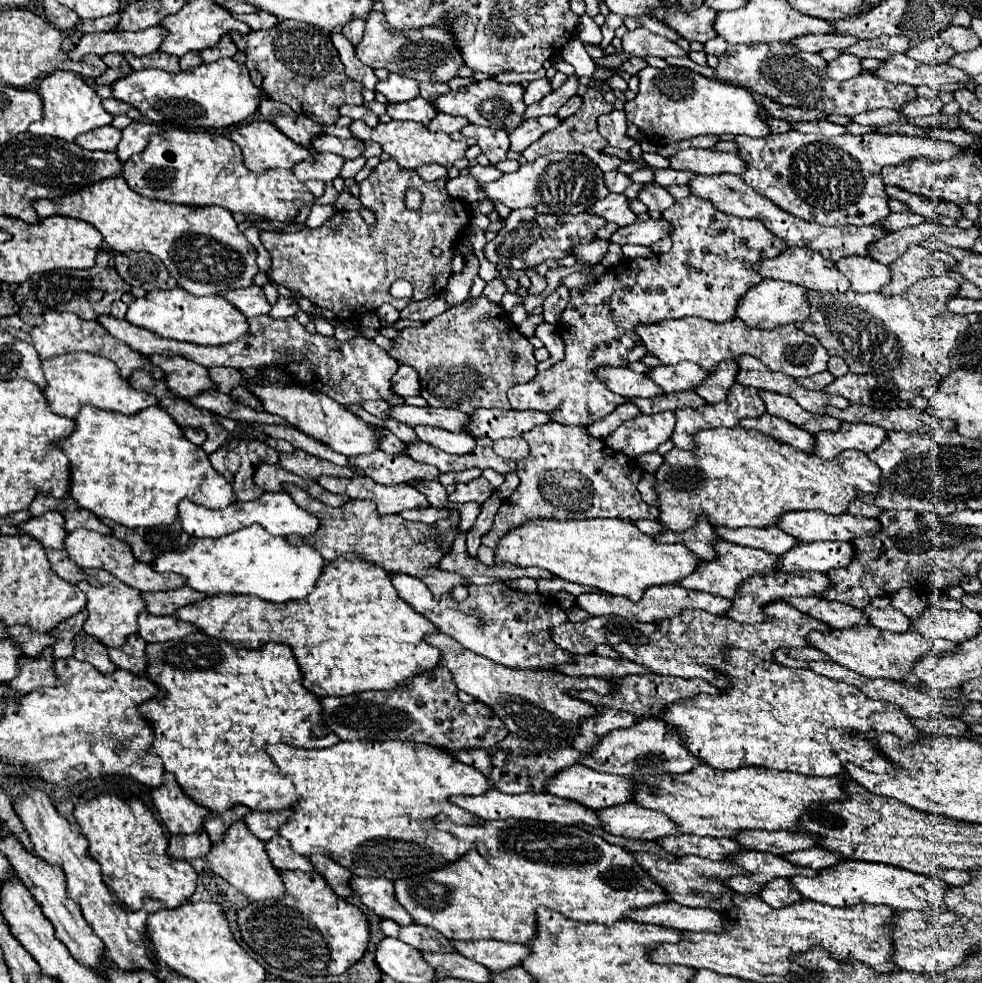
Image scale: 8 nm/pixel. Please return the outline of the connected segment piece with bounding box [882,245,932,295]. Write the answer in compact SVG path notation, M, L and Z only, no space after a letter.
M910 245L910 249L906 249L906 253L900 257L900 261L894 261L890 265L892 283L888 285L888 289L884 287L882 293L884 295L906 293L906 289L910 285L914 285L916 281L926 279L928 275L932 275L930 259L932 259L930 249L920 247L920 245Z

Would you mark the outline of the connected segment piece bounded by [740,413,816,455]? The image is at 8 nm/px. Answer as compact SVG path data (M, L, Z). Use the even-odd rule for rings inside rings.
M768 413L758 417L758 419L742 419L740 425L744 429L758 431L758 433L762 433L762 435L774 439L774 441L796 447L798 451L804 451L808 455L812 455L814 449L816 449L814 435L806 433L804 429L798 429L796 425L790 425L788 421L780 421L780 417L774 417L774 415L768 415Z

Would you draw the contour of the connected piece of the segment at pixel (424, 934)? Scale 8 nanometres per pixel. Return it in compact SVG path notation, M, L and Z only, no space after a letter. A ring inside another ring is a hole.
M382 919L380 929L386 937L396 937L412 947L416 947L418 951L434 951L434 953L456 953L456 949L452 949L452 943L446 937L440 937L440 933L436 933L436 929L428 929L426 925L396 925L392 919Z

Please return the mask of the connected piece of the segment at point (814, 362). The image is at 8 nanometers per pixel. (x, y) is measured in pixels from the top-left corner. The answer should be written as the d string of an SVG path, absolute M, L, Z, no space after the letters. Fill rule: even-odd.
M686 317L686 319L666 319L654 325L638 325L636 335L642 339L646 349L652 355L656 355L664 365L692 361L710 373L716 371L718 363L722 361L752 355L760 359L764 365L768 365L768 369L800 379L826 371L830 359L828 351L820 345L820 341L814 335L808 335L794 325L782 325L772 331L766 331L766 329L752 329L744 325L744 321L740 319L732 319L726 323L712 323L706 319Z

